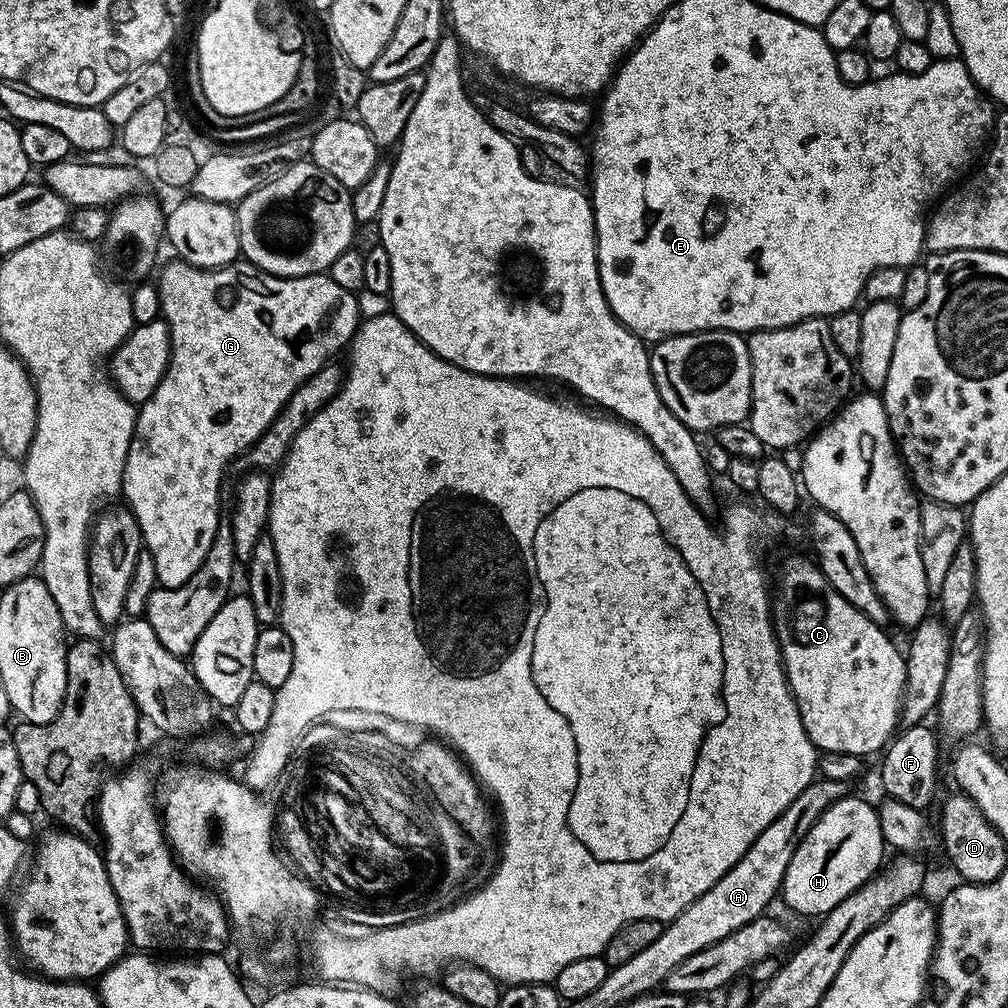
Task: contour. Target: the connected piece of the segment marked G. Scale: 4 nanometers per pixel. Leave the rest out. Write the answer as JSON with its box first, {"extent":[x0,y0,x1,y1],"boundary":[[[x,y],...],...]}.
{"extent":[122,258,362,588],"boundary":[[[238,258],[233,264],[227,264],[221,268],[196,268],[185,260],[173,259],[173,264],[168,264],[160,272],[158,289],[160,294],[160,311],[162,319],[168,323],[170,338],[172,339],[172,357],[168,363],[166,374],[162,382],[158,382],[158,390],[150,394],[145,404],[139,405],[136,414],[136,435],[130,442],[130,450],[124,467],[124,483],[122,485],[122,496],[126,501],[126,507],[132,511],[134,518],[140,527],[143,547],[154,558],[154,570],[156,571],[156,582],[161,588],[177,588],[185,584],[189,578],[196,573],[198,566],[206,558],[210,546],[216,537],[218,526],[222,522],[220,516],[220,483],[224,480],[224,467],[235,458],[239,452],[247,450],[251,444],[256,444],[260,439],[265,439],[268,428],[274,422],[274,418],[286,406],[290,394],[314,374],[314,370],[321,368],[323,364],[329,363],[332,356],[339,348],[347,349],[352,342],[352,336],[362,319],[360,304],[353,293],[342,290],[338,282],[334,282],[327,274],[315,276],[295,276],[285,278],[266,274],[258,270],[258,266],[248,263],[243,258]]]}

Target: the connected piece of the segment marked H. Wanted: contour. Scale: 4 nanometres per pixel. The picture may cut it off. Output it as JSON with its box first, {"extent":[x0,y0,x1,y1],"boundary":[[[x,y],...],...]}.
{"extent":[782,794,885,917],"boundary":[[[855,794],[844,796],[825,810],[794,850],[784,876],[782,899],[804,916],[823,917],[876,875],[885,859],[884,852],[879,811]]]}

